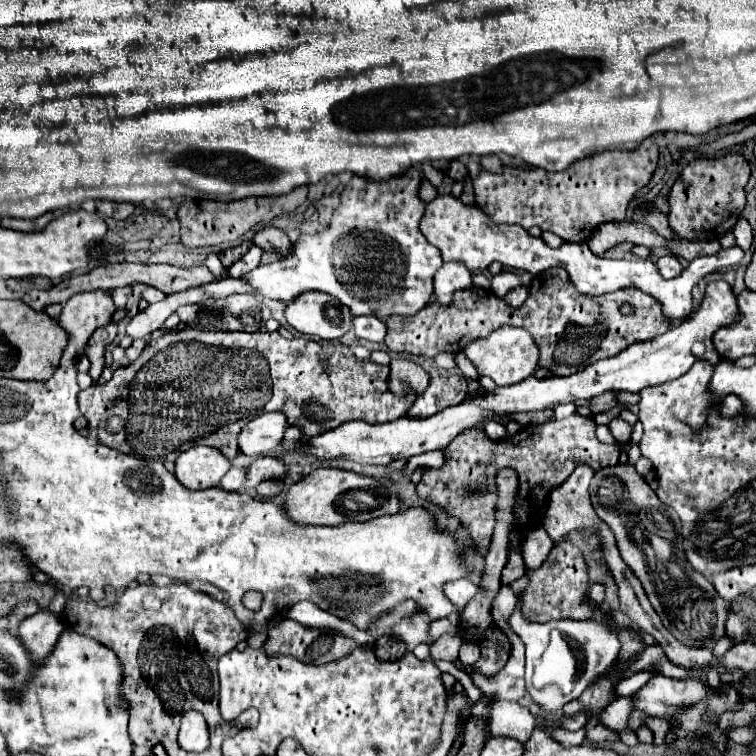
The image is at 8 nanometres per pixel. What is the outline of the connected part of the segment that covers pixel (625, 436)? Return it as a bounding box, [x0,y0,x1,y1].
[609,418,631,442]

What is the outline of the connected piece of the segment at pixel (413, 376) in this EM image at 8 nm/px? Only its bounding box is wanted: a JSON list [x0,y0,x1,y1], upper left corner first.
[389,358,429,394]

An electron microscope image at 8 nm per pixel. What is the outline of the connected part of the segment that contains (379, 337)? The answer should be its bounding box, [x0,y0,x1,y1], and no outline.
[353,316,387,342]

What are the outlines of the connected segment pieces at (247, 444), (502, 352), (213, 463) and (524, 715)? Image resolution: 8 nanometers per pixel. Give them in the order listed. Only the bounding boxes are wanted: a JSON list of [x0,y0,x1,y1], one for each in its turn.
[[239,412,287,456],[465,326,539,386],[175,446,229,490],[487,700,537,744]]

